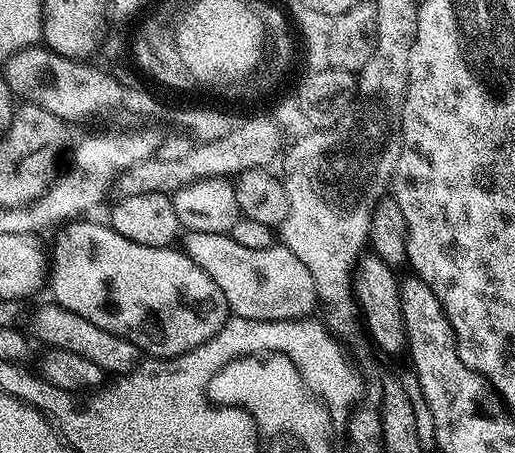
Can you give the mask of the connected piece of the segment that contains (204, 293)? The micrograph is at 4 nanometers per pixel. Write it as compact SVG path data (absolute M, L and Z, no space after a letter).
M87 221L68 222L58 232L55 251L53 247L53 266L49 271L50 298L59 306L86 317L88 322L97 323L107 331L127 336L151 357L170 357L191 351L209 341L209 337L225 326L229 318L225 293L221 293L217 281L213 281L202 264L192 259L186 250L174 251L176 248L171 245L150 247L117 233L106 222L83 222Z

